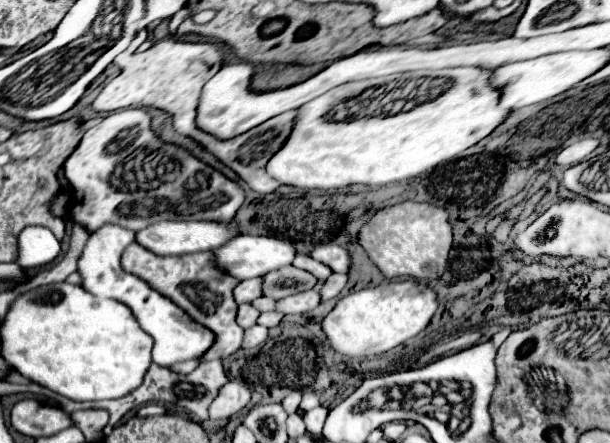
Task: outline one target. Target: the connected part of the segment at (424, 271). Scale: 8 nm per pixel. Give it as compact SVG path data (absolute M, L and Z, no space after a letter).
M400 202L378 210L366 226L356 234L356 242L364 248L370 262L384 274L384 278L438 278L448 266L448 252L452 248L452 228L444 208L418 202Z

